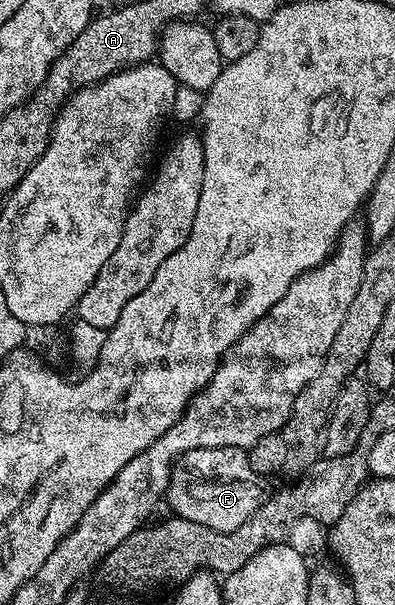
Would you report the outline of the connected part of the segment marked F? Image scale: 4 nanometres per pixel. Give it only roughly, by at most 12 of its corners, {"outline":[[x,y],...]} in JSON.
{"outline":[[199,448],[171,471],[166,504],[235,531],[269,499],[248,452]]}

